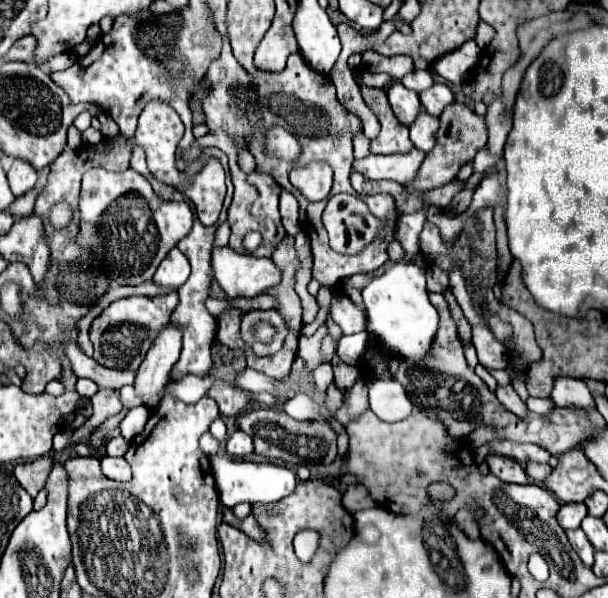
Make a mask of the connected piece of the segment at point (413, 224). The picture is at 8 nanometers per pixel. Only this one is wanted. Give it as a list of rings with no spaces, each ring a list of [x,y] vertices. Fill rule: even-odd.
[[[424,206],[416,214],[406,214],[406,216],[398,218],[396,240],[402,244],[405,252],[404,258],[400,260],[402,263],[412,262],[416,254],[420,252],[420,230],[426,222],[426,210],[428,210],[428,206]]]

